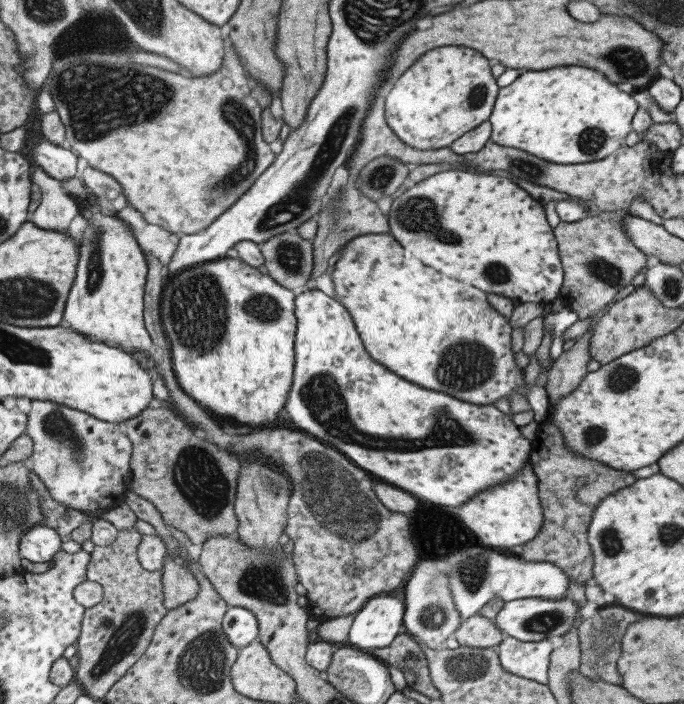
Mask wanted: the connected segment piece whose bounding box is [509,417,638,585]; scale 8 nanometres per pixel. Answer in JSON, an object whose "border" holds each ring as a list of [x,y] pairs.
{"border":[[[546,417],[539,423],[536,438],[532,440],[529,464],[537,476],[544,520],[542,528],[531,541],[510,547],[509,551],[521,560],[552,562],[570,577],[569,581],[581,585],[593,582],[593,554],[587,539],[593,512],[603,498],[634,484],[638,479],[630,472],[616,470],[593,458],[568,451],[559,428],[551,420],[546,421]]]}

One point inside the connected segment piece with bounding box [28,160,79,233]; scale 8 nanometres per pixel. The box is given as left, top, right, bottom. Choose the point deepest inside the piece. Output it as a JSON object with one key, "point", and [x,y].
{"point":[57,208]}

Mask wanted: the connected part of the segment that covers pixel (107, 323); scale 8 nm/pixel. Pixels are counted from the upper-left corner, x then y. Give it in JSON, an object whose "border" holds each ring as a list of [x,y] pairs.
{"border":[[[97,202],[90,207],[90,212],[88,229],[78,240],[81,248],[77,275],[66,301],[63,320],[76,333],[110,343],[128,354],[136,351],[150,354],[153,343],[144,323],[143,298],[148,274],[145,253],[126,221],[116,214],[105,213]]]}

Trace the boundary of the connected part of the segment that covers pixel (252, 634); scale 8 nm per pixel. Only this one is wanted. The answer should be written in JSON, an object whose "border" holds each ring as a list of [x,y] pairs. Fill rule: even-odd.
{"border":[[[238,606],[228,607],[222,628],[228,640],[239,649],[257,640],[259,633],[258,621],[254,614]]]}

